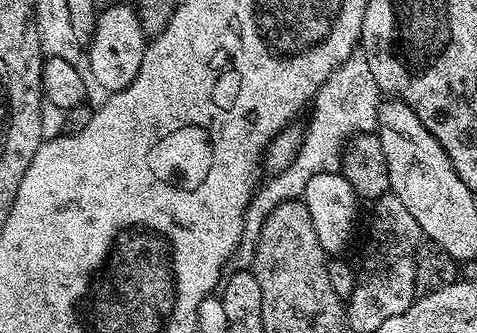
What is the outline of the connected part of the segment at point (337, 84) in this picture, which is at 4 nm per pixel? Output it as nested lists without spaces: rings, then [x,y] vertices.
[[[354,54],[328,76],[320,87],[311,105],[311,118],[307,124],[303,140],[293,160],[271,180],[262,183],[249,200],[244,214],[243,234],[236,250],[225,264],[226,275],[250,271],[258,248],[259,234],[270,214],[283,202],[300,199],[306,190],[307,182],[318,174],[335,173],[342,169],[346,144],[356,135],[371,134],[376,131],[378,104],[381,91],[371,66],[363,54]]]

